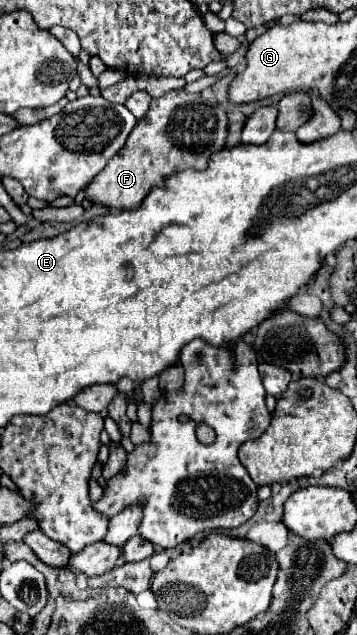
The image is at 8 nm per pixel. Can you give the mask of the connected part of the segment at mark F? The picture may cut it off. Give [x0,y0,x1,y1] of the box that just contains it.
[84,89,228,211]

